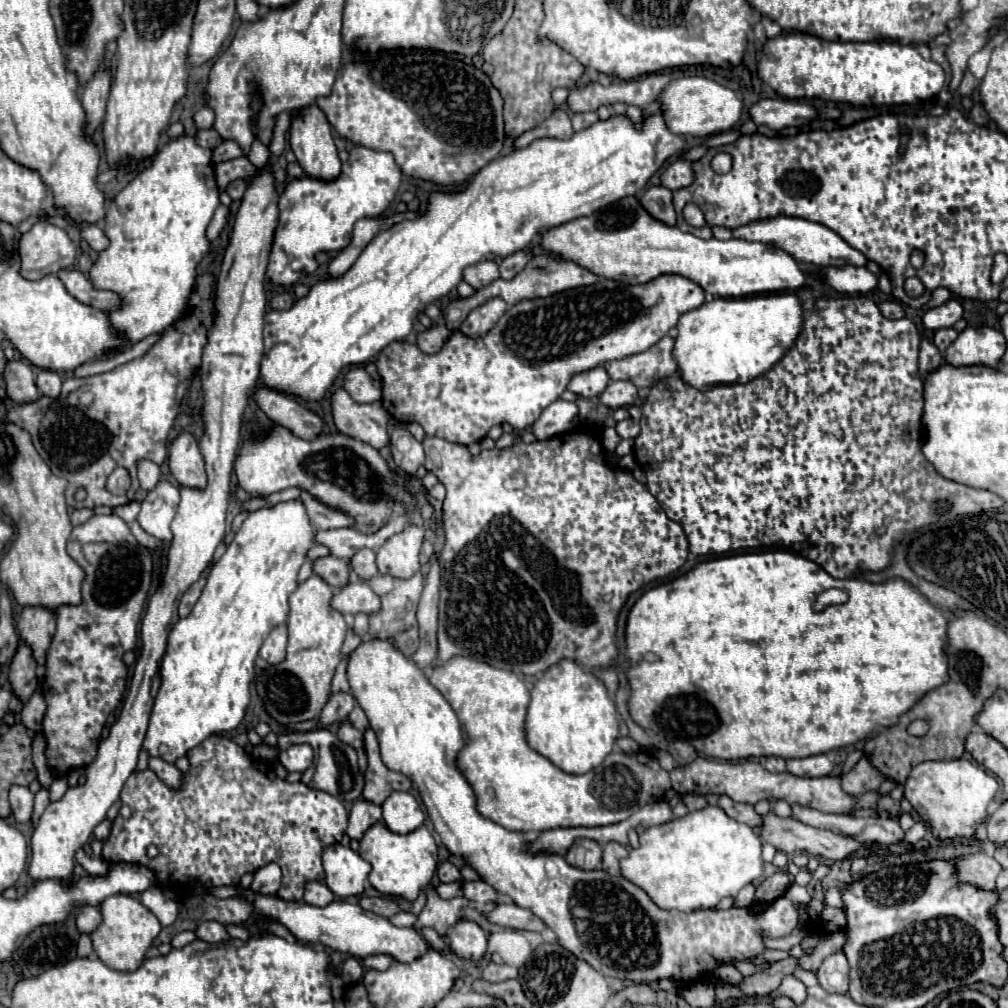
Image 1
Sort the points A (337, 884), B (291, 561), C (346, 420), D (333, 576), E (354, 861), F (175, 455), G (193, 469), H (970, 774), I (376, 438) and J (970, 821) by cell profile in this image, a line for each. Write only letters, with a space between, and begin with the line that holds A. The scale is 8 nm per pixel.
A E
B
C I
D
F G
H J

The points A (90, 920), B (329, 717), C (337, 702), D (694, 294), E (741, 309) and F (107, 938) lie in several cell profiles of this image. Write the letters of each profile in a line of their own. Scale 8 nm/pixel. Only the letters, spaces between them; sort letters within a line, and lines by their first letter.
A
B C
D
E
F

